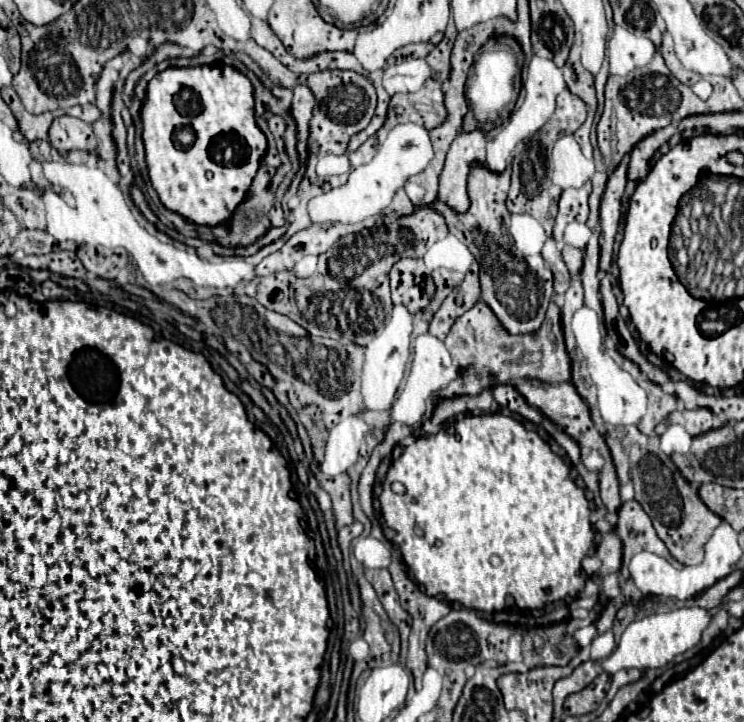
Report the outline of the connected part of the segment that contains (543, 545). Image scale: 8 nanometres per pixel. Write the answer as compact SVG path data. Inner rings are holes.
M483 413L483 415L465 415L461 419L453 419L451 423L445 423L443 429L439 429L435 435L417 437L413 445L403 447L401 455L391 463L387 477L383 481L383 491L379 495L381 501L381 513L385 519L385 525L395 533L393 543L401 549L401 557L413 575L415 581L425 585L425 591L435 597L443 593L447 601L457 601L467 609L477 609L483 613L495 613L507 609L507 601L513 599L515 607L519 609L539 609L549 601L559 601L567 597L577 597L587 581L587 573L581 567L583 557L593 547L593 527L589 523L589 501L579 489L571 477L569 467L565 461L551 451L549 443L543 441L535 431L527 431L517 419L507 417L503 413ZM401 481L405 485L405 493L397 495L391 491L391 483Z

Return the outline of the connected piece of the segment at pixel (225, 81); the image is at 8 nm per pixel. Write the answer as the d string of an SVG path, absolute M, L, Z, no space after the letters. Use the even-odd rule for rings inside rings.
M231 65L167 67L147 83L147 95L139 113L149 179L161 203L197 225L213 227L227 223L245 199L259 161L267 151L267 139L253 117L251 81Z

